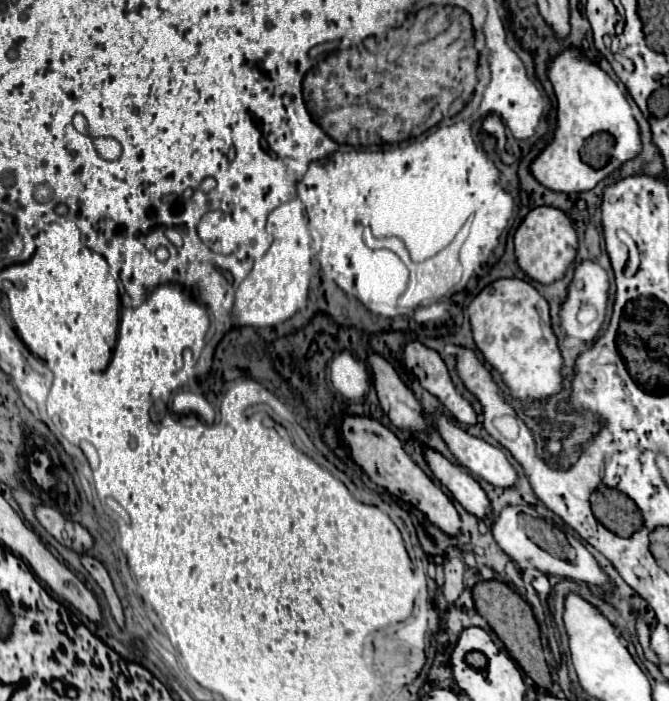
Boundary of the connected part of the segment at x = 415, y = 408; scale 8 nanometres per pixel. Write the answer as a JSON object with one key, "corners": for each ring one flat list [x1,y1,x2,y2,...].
{"corners":[[369,351,369,365,373,369,379,403,391,423,399,429,423,431,427,423,421,415,421,405,407,389,407,385,399,379,393,365,375,351]]}

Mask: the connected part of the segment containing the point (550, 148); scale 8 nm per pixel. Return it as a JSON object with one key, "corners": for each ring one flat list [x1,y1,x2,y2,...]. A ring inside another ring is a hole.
{"corners":[[567,47,555,57,551,57,547,67,547,77,557,97,557,123,551,143,531,163,531,173,541,185,553,191,563,191,563,193,589,191,613,169,619,169,621,163,625,163,627,159,635,157,641,151,637,121,631,113,625,95,619,91,617,83,599,65,585,59,577,47],[597,131,605,131,615,139,613,158,601,169,593,169,579,157,583,141]]}

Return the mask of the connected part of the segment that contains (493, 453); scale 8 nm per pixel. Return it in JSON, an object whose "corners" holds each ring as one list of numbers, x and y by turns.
{"corners":[[441,413,435,415,435,427,437,427,439,435,443,437,443,441,447,443,447,447,451,449,451,453,455,455,455,459,457,459,461,465,465,465,473,475,477,475,477,477,481,477,481,479,497,485,497,487,513,487,513,485,515,485,517,473,515,473,515,469,511,467,511,463,507,461,503,449,499,449,499,447,495,447,495,445,489,445,487,441,483,441,483,439,479,439,479,437,469,435,469,433,467,433,465,429,461,429,451,417,441,415]]}

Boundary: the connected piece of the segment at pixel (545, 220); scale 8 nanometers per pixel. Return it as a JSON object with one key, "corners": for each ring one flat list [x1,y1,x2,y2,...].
{"corners":[[541,205,531,209,525,215,525,219,519,223,513,241,515,241,515,255,517,255,519,267,531,279,545,285,561,279,567,265,575,259,575,253,577,253,577,235,571,221,561,209,551,205]]}

